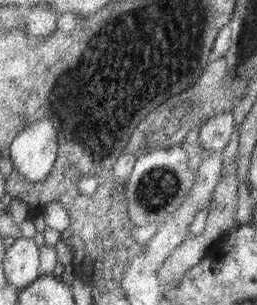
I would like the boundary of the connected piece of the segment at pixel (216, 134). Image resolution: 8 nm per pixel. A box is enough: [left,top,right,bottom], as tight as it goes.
[200,112,237,152]

